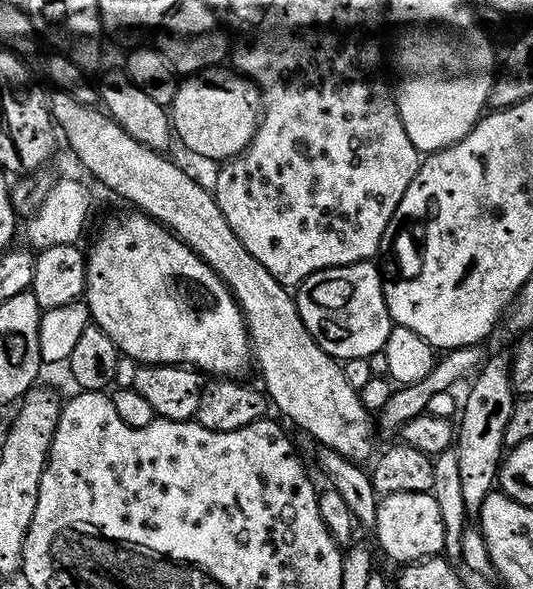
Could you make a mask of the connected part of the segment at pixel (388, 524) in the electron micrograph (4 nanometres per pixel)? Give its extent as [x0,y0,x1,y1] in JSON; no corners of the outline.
[377,493,445,565]

